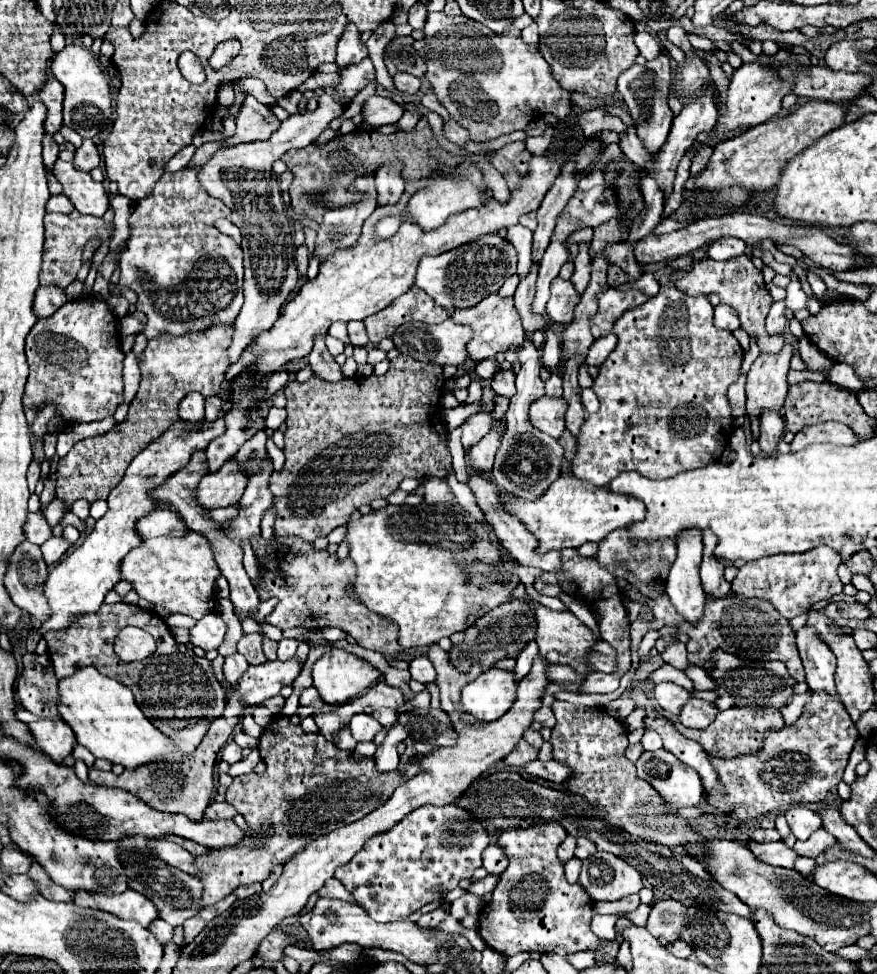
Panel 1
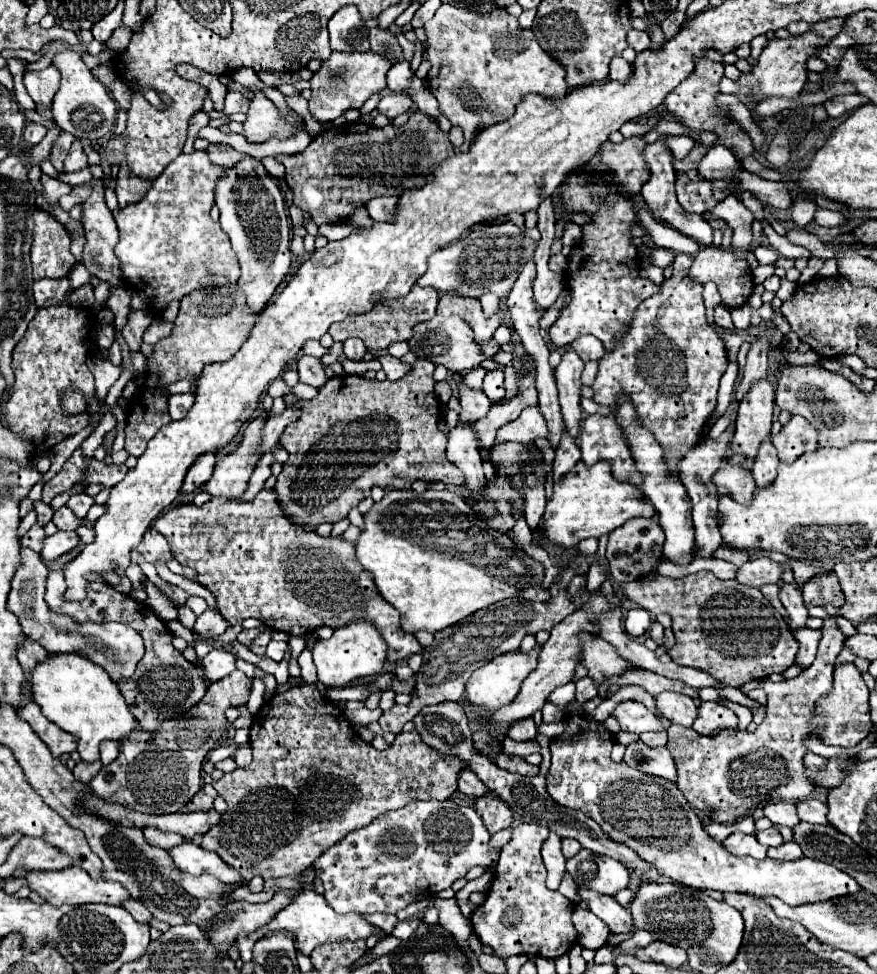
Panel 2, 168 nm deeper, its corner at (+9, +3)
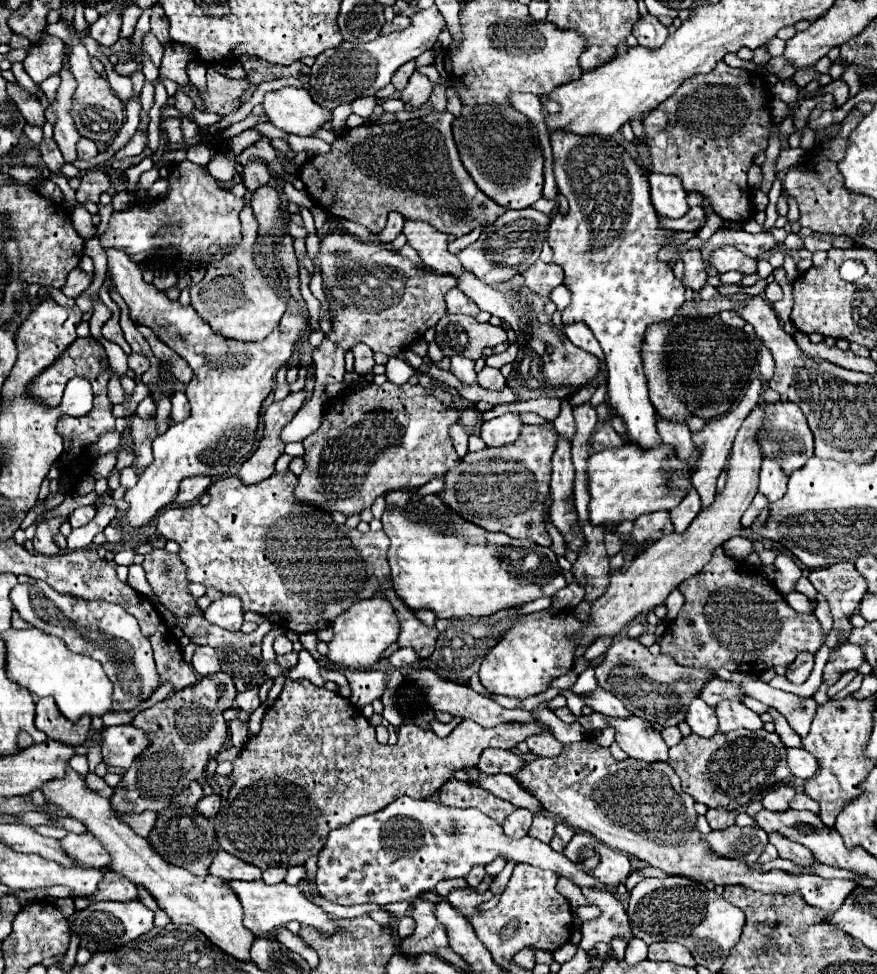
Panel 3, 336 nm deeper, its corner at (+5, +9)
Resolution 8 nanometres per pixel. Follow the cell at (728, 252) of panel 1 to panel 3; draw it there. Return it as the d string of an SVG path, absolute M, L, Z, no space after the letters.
M648 175L652 205L660 217L678 219L688 213L686 191L676 175Z

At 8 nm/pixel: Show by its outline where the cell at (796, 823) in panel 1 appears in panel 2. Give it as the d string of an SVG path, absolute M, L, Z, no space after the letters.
M776 801L776 803L768 803L764 805L764 815L774 823L774 825L786 825L786 827L794 827L800 819L796 815L796 805L788 803L788 801Z

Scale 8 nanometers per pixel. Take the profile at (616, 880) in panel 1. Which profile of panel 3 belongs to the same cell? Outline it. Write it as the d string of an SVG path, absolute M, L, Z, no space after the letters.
M576 833L564 849L564 855L580 871L598 877L610 887L626 883L630 875L630 859L624 853L610 849L608 845L586 833Z

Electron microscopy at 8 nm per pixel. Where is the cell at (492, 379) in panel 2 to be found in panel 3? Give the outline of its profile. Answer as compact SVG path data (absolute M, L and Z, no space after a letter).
M484 367L478 373L478 385L484 389L492 389L492 391L500 391L506 387L506 379L500 373L500 369L492 369L492 367Z

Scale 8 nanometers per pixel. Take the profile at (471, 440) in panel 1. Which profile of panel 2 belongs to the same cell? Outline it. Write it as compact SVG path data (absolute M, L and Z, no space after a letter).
M454 373L454 381L456 381L456 389L458 389L458 399L462 405L462 413L460 413L460 421L462 423L474 423L480 417L484 417L488 413L488 407L492 405L490 399L484 395L484 391L480 389L470 389L464 383L464 377L460 373Z

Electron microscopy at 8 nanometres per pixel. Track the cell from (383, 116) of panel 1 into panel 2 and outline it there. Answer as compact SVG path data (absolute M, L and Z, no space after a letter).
M388 93L380 99L378 111L384 113L386 117L394 119L402 113L408 113L412 109L412 105L414 105L414 101L412 101L410 95L406 95L406 93Z

